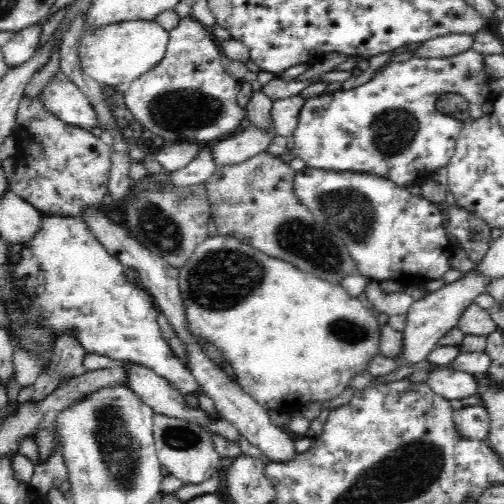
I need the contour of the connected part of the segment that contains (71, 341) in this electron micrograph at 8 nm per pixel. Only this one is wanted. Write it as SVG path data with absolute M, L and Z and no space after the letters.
M60 336L54 340L48 366L34 382L32 401L40 401L48 396L58 384L64 380L85 372L82 360L85 349L75 340L74 336Z

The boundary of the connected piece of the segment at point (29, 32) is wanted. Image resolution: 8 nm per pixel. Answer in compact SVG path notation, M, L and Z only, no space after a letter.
M36 22L28 28L13 33L11 38L1 46L6 65L18 67L26 62L39 48L42 23Z

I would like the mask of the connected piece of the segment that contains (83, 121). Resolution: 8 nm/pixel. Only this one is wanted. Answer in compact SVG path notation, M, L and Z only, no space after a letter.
M59 69L60 74L55 76L49 85L39 94L41 100L43 100L44 106L48 109L48 112L58 116L62 121L72 124L74 126L90 129L99 126L97 121L97 114L94 107L90 104L90 101L86 98L86 95L71 83L66 76Z

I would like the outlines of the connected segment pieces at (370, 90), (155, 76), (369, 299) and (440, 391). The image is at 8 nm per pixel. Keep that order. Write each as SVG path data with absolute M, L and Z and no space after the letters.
M468 48L448 58L412 57L404 62L386 63L366 84L352 89L324 90L304 100L293 132L293 151L308 168L376 174L402 189L410 183L420 184L422 180L431 178L434 170L450 162L464 128L462 124L484 115L482 104L493 98L490 90L492 79L486 75L485 66L484 55Z
M190 15L168 34L164 58L154 69L122 87L122 98L132 117L166 144L214 143L236 130L244 118L237 94L242 85L223 68L221 47L212 31Z
M374 280L368 282L364 295L366 303L373 305L377 314L384 313L389 317L407 314L410 306L414 304L414 298L406 292L405 287L397 292L386 293L382 291L379 282Z
M434 365L426 371L428 376L424 383L445 400L461 401L476 394L476 381L467 372L454 370L451 367L436 368Z

